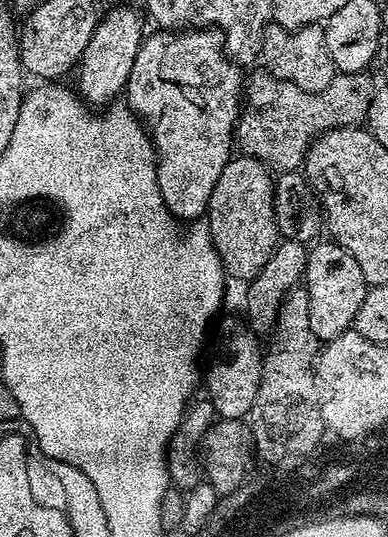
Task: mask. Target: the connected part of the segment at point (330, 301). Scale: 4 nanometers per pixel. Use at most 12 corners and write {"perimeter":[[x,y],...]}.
{"perimeter":[[340,245],[308,249],[302,278],[321,343],[356,324],[370,288]]}

